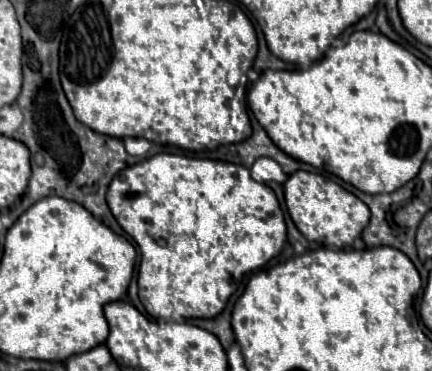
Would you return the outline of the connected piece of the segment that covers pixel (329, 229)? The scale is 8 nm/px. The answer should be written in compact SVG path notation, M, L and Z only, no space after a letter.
M296 171L284 183L284 201L288 213L298 227L298 231L308 239L332 249L350 247L352 241L362 233L366 223L370 221L368 207L350 191L342 189L332 179L310 173L310 171Z

